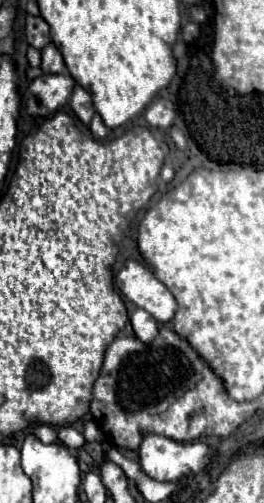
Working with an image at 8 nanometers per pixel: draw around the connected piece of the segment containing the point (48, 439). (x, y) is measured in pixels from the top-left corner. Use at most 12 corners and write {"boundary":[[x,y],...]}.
{"boundary":[[39,426],[33,434],[43,442],[51,444],[57,440],[55,428]]}

